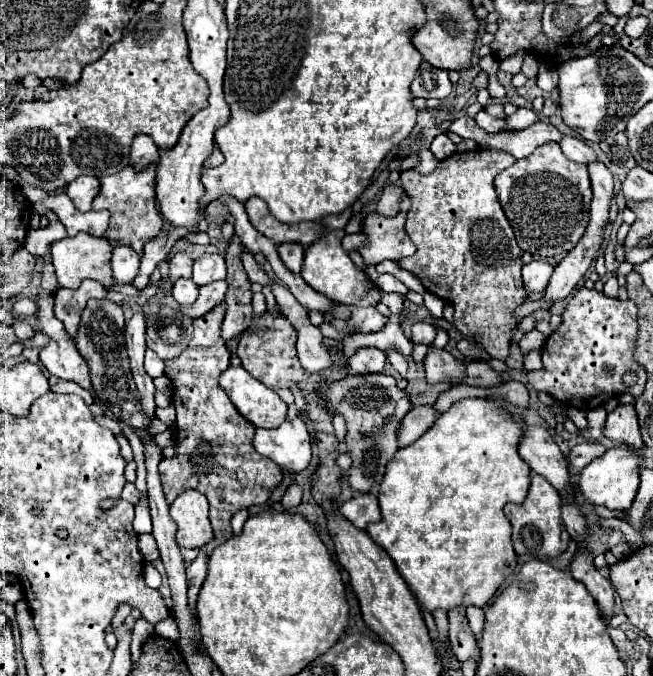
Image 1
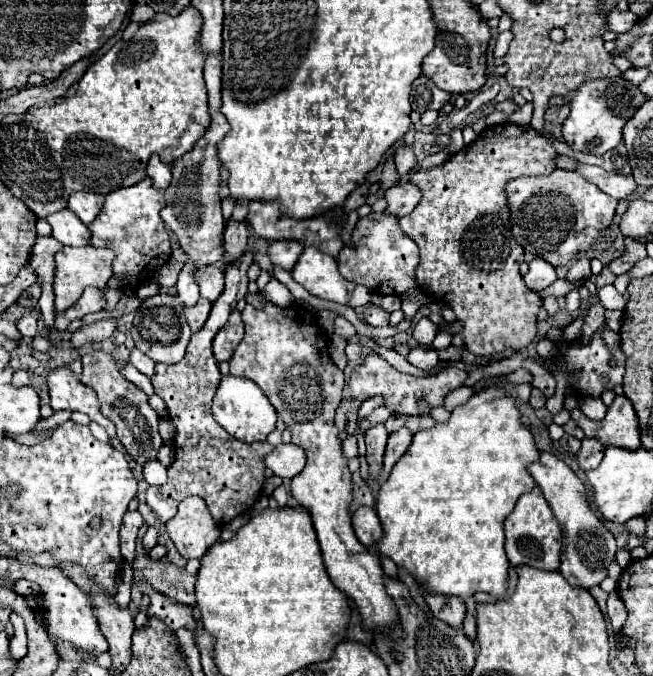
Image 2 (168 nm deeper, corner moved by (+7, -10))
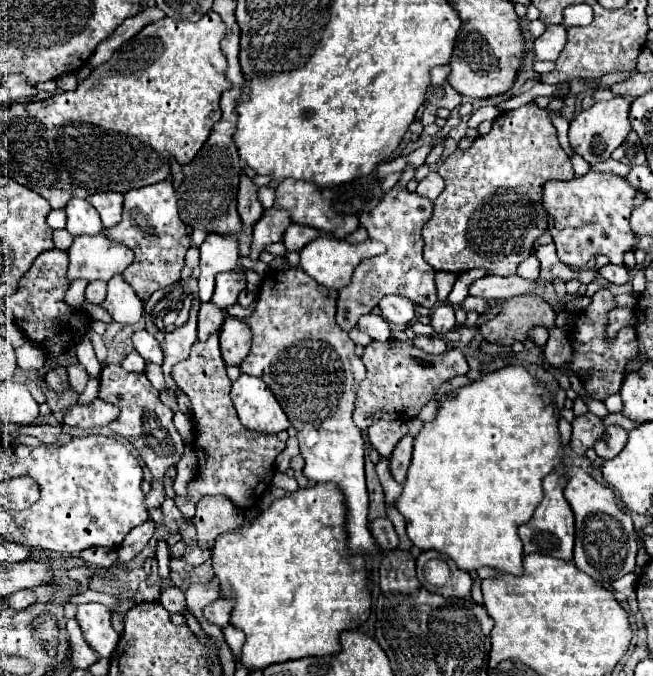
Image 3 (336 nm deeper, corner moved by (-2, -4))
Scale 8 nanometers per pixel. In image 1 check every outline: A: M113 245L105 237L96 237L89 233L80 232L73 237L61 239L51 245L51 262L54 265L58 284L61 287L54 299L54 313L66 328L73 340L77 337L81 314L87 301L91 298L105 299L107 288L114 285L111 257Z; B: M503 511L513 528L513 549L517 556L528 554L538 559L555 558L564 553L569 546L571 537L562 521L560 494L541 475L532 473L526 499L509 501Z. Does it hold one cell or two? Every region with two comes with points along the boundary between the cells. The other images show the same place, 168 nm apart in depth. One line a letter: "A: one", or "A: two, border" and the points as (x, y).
A: two, border (61, 288), (75, 289), (86, 278), (94, 278), (106, 288)
B: one

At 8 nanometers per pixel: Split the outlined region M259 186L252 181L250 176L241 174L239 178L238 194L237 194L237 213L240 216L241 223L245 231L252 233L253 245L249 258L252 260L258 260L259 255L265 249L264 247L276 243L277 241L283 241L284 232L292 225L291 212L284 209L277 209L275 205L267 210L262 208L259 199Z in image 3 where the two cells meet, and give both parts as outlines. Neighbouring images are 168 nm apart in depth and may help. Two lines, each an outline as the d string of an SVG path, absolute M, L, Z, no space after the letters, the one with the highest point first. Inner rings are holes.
M242 173L239 178L237 213L243 223L243 228L248 232L252 231L253 225L264 214L258 192L259 186L252 181L250 176Z
M275 205L270 209L264 210L264 214L259 217L251 231L253 245L249 258L258 260L265 246L277 241L283 241L284 232L292 223L291 212L287 210L277 209Z

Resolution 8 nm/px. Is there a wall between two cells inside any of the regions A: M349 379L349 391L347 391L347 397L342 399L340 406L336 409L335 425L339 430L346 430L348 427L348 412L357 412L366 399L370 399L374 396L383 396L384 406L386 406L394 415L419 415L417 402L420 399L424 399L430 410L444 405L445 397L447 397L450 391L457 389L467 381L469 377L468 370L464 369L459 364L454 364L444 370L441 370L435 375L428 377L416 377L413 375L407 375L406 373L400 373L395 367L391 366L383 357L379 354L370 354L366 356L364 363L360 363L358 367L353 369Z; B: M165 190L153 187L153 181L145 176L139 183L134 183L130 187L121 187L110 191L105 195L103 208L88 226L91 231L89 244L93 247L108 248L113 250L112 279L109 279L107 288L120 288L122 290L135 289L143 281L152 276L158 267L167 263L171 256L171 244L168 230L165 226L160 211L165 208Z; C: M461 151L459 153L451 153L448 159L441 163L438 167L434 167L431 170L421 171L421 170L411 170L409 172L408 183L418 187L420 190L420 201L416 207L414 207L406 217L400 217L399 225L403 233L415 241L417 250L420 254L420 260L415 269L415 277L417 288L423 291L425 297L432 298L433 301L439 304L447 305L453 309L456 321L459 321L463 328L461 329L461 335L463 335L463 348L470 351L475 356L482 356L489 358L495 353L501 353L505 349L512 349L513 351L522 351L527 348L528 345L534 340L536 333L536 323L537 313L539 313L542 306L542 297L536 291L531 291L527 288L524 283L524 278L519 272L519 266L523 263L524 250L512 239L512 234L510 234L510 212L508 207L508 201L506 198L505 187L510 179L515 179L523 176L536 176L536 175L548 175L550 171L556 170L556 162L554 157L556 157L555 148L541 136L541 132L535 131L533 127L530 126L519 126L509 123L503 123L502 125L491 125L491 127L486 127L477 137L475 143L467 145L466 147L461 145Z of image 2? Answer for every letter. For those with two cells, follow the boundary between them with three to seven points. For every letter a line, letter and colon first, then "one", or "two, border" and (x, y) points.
A: one
B: one
C: one

